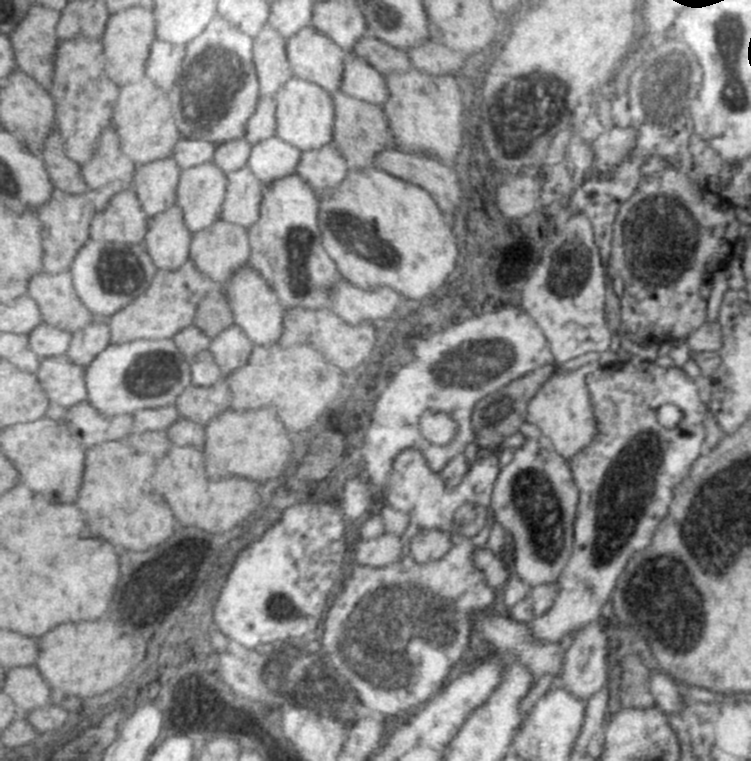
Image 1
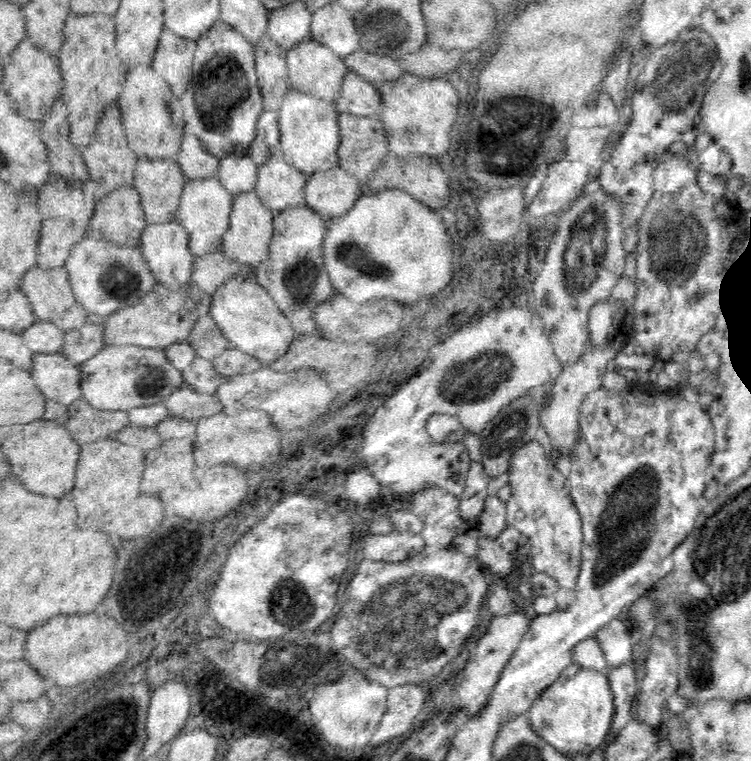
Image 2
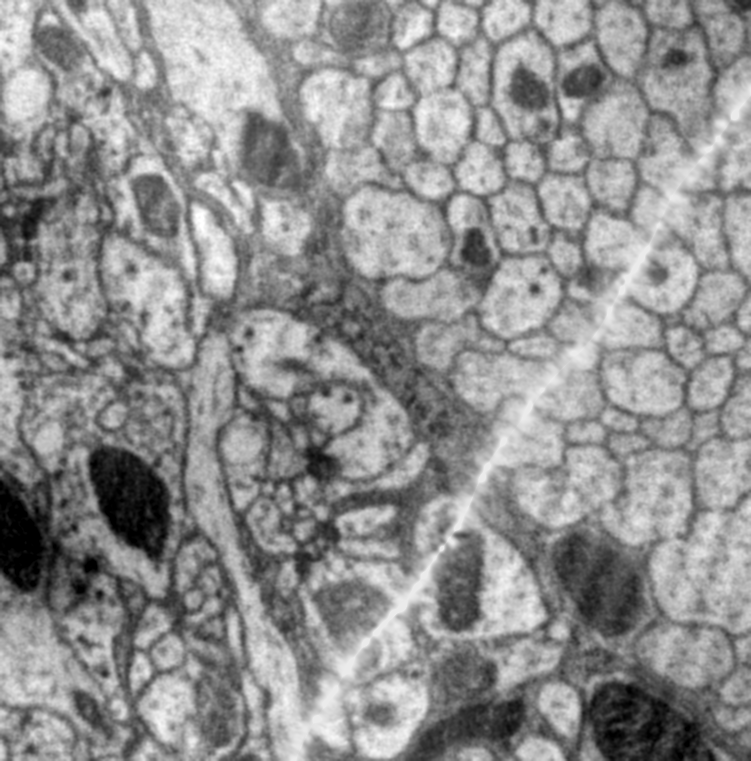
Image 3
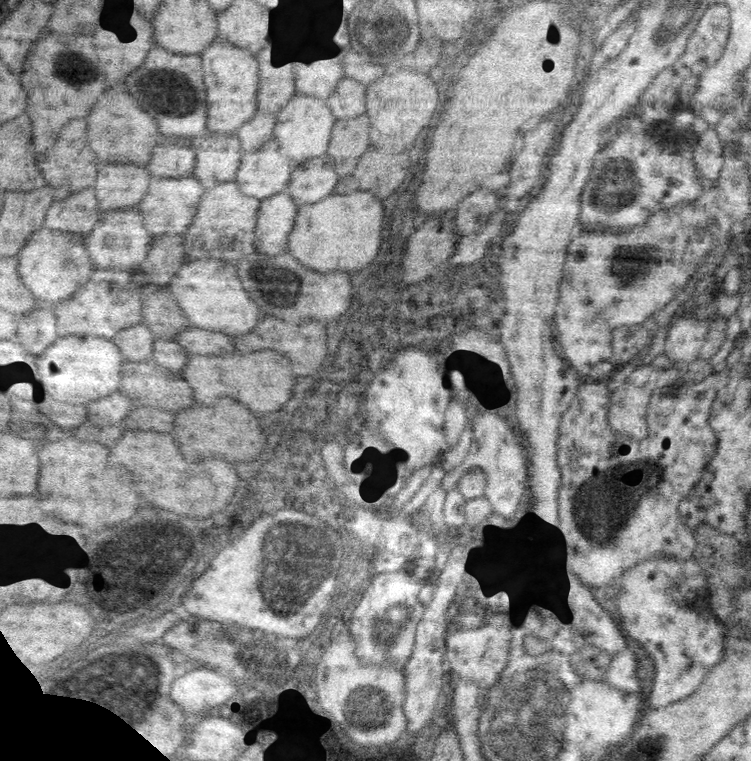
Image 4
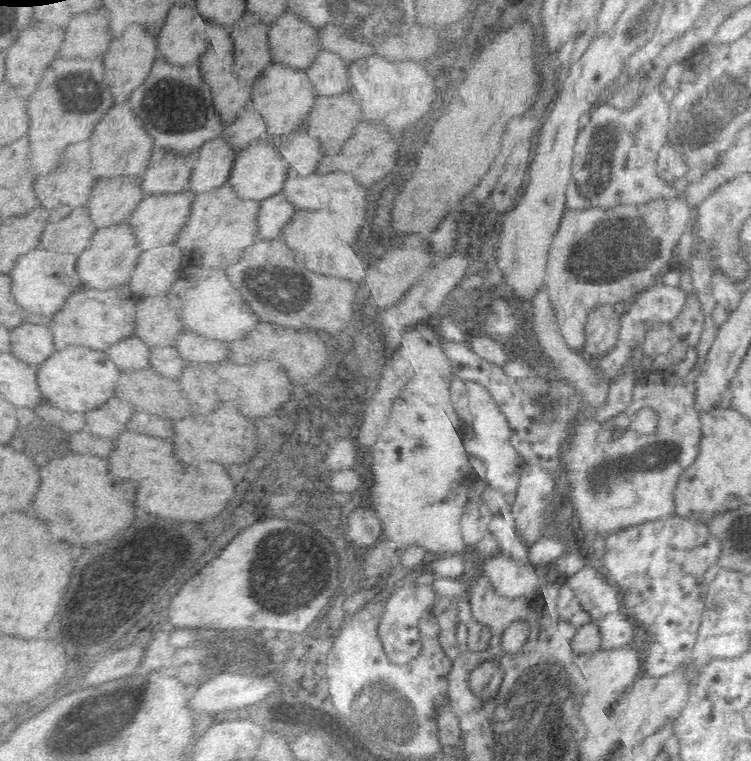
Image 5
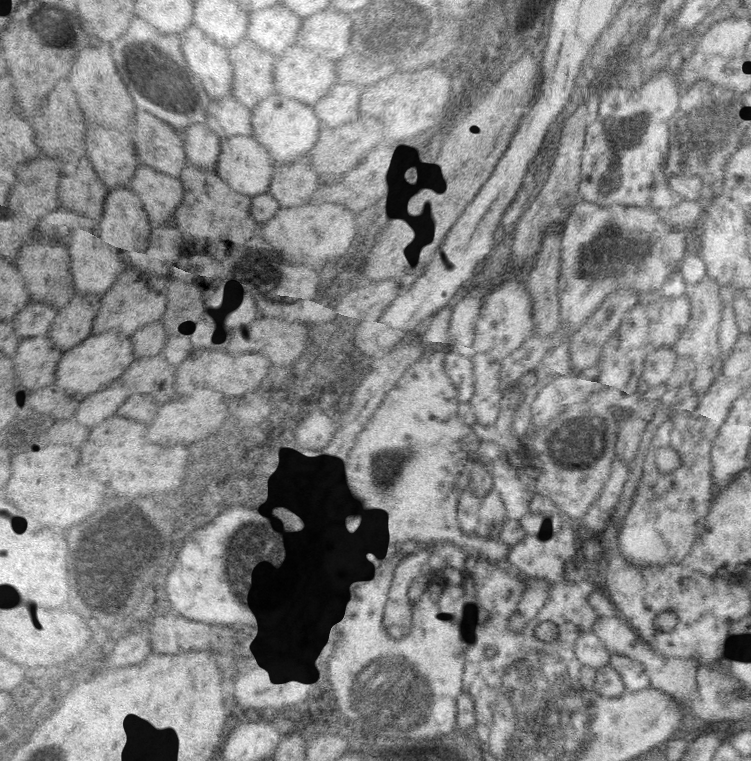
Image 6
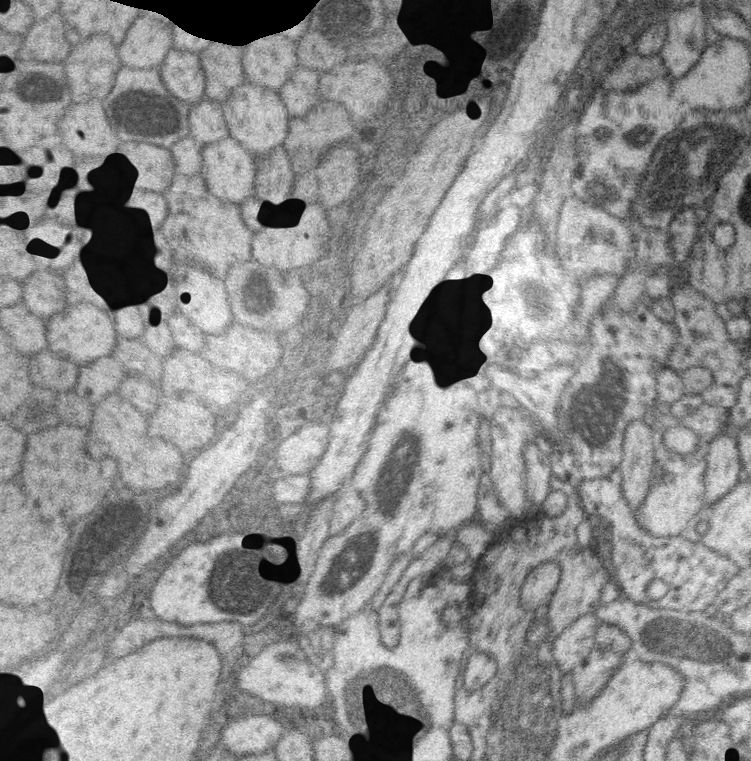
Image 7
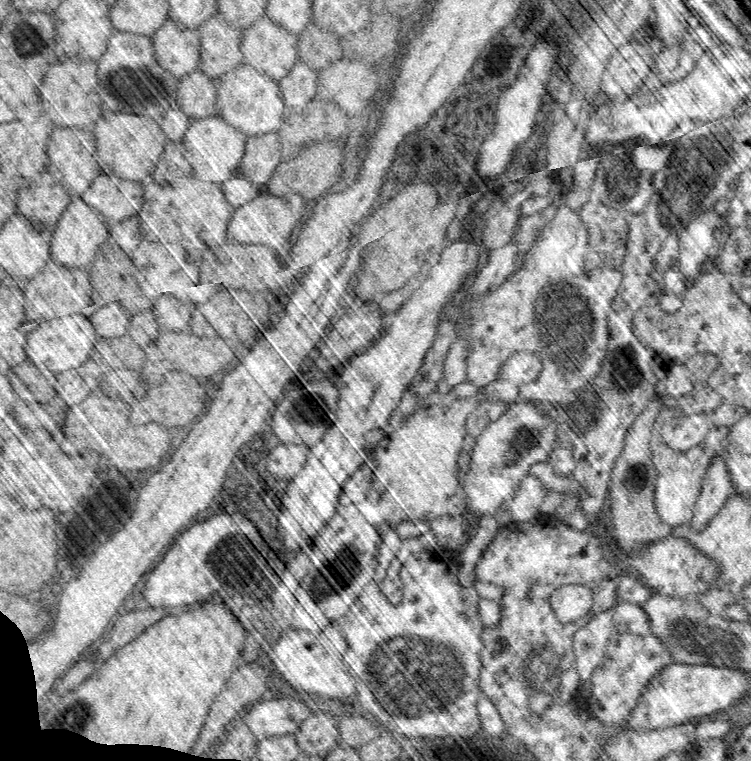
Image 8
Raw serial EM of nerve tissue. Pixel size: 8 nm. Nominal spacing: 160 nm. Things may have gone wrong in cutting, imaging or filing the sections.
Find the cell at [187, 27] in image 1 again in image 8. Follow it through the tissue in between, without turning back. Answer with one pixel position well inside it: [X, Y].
[141, 10]

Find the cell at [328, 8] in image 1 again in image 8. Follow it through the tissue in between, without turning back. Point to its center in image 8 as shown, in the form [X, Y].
[292, 8]

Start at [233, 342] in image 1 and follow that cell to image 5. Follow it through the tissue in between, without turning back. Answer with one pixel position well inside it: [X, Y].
[192, 347]

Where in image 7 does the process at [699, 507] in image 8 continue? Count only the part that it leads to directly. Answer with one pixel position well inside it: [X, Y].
[724, 474]

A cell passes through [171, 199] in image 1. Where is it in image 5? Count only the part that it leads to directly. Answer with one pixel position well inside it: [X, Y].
[112, 199]

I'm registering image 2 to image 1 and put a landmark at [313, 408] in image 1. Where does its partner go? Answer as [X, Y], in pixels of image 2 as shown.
[320, 421]

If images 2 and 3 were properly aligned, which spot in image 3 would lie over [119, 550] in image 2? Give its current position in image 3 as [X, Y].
[630, 564]

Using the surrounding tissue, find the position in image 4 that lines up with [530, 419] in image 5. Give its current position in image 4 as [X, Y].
[525, 433]

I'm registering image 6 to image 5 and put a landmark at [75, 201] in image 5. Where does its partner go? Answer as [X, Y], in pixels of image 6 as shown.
[89, 157]

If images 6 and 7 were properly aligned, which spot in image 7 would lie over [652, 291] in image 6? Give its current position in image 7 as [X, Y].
[648, 306]

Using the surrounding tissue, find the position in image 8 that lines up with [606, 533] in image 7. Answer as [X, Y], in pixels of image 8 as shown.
[604, 529]

